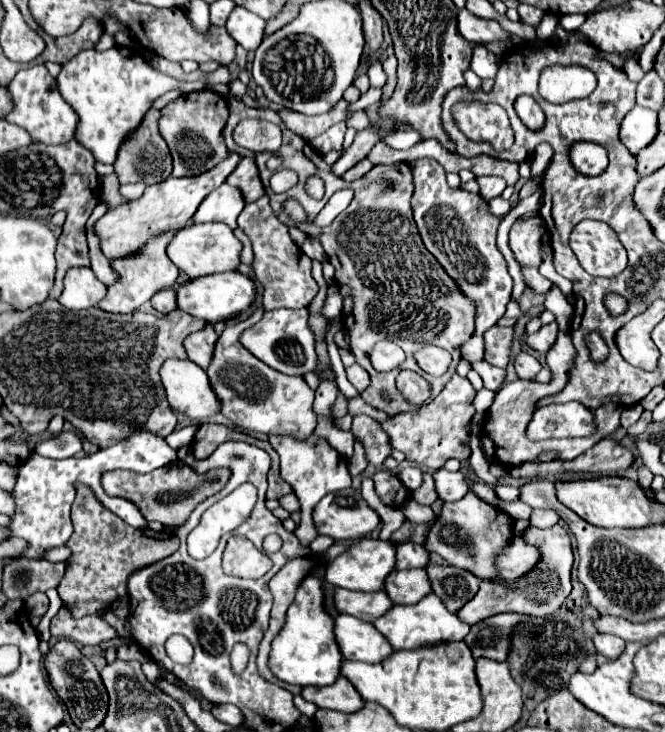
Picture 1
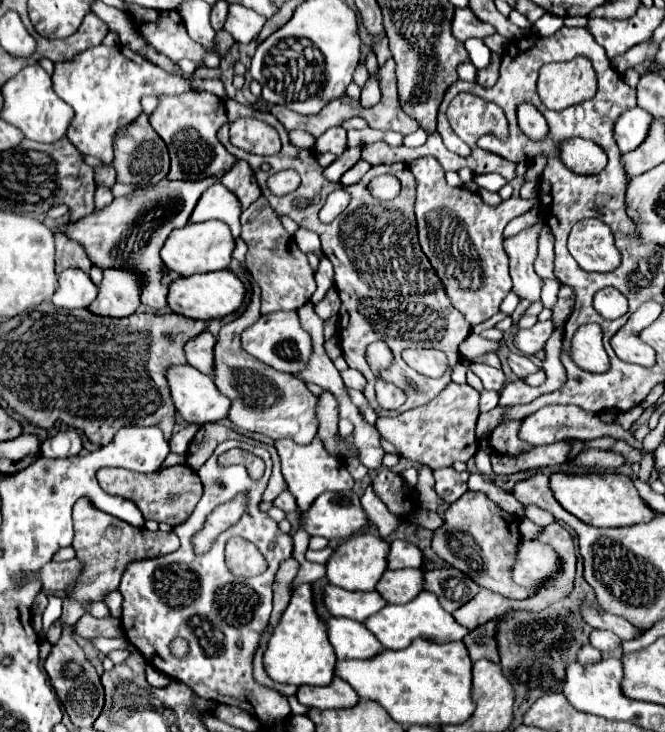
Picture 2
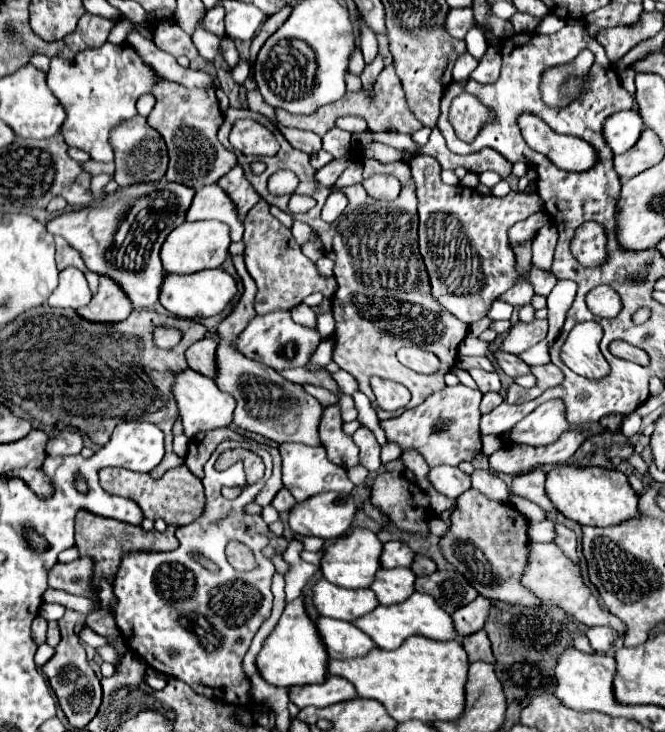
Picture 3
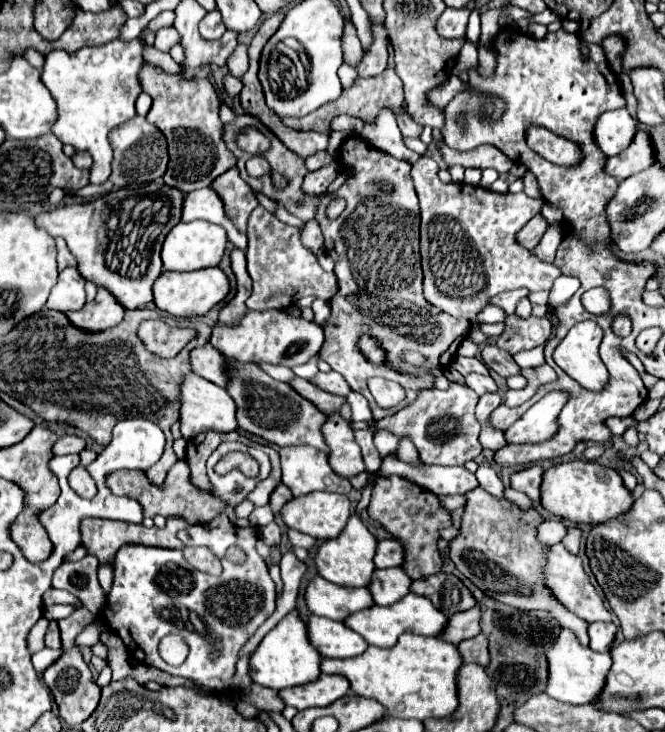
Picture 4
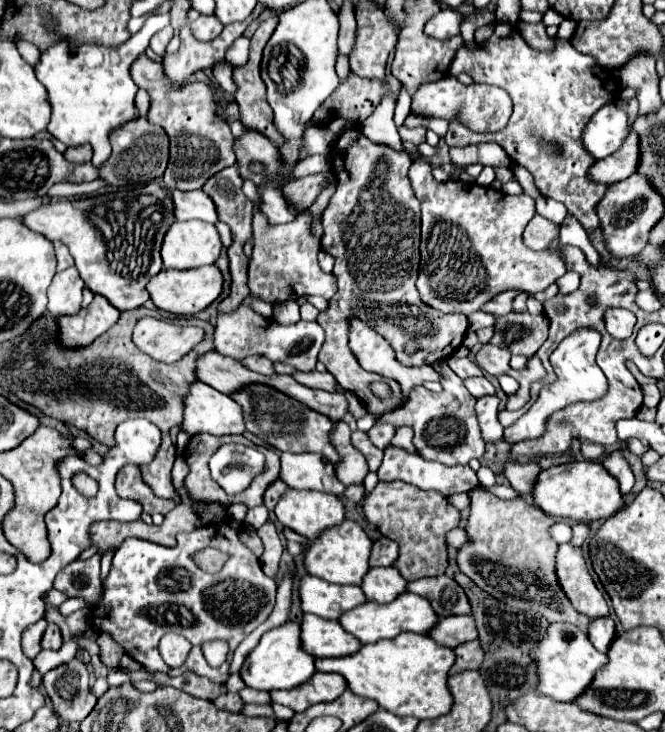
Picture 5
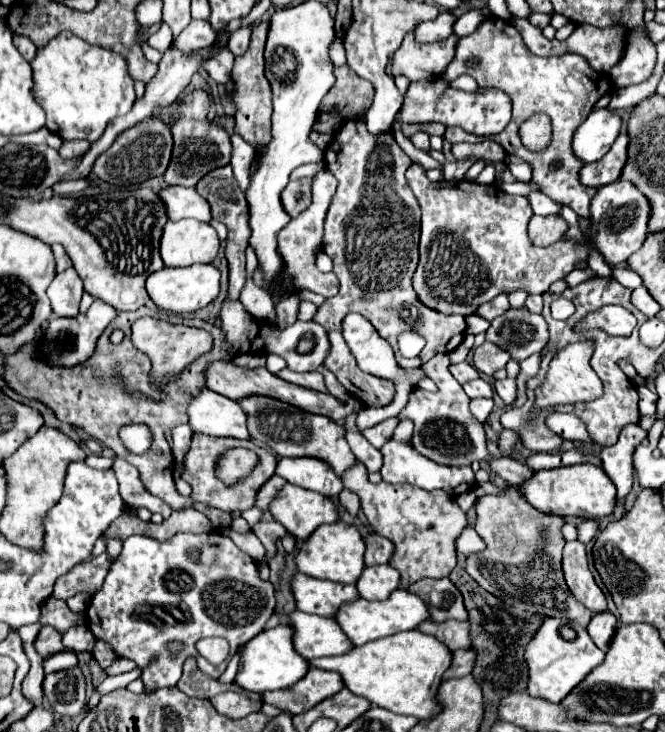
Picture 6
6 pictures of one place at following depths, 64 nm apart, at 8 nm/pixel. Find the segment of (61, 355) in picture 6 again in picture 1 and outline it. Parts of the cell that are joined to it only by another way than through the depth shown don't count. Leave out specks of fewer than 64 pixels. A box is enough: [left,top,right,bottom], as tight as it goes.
[100,230,180,314]

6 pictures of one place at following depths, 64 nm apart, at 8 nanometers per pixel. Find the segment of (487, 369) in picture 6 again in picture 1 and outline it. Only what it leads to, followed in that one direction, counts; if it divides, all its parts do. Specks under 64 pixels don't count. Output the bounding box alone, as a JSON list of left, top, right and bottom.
[514,352,542,380]

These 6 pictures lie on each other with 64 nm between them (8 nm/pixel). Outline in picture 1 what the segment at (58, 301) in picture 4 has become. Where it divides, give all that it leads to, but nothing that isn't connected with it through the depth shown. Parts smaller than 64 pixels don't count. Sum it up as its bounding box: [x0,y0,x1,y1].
[58,268,106,310]

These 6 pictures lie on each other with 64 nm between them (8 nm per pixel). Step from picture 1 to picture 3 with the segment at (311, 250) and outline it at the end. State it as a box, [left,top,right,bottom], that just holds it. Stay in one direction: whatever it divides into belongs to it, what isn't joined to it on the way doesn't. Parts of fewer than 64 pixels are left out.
[292,220,318,246]

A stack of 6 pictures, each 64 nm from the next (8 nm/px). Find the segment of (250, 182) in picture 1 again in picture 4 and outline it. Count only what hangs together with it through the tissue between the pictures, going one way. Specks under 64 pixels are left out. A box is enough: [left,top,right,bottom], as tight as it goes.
[212,168,258,232]

